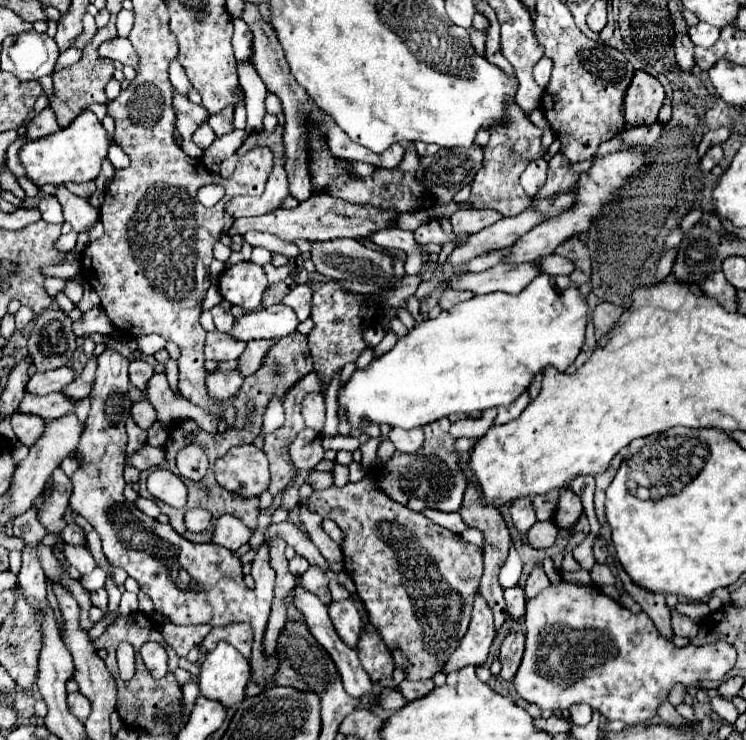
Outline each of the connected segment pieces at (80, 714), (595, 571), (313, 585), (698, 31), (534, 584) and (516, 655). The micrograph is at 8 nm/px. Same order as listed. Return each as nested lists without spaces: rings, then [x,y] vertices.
[[[74,692],[74,694],[68,694],[68,708],[70,708],[70,712],[76,716],[76,718],[80,718],[82,722],[88,718],[88,714],[90,714],[90,704],[88,704],[88,700],[80,694],[80,692]]]
[[[594,564],[594,568],[590,570],[590,576],[594,580],[594,584],[598,586],[606,586],[606,584],[614,584],[614,574],[610,572],[610,568],[606,564]]]
[[[310,566],[302,576],[300,576],[304,588],[308,588],[310,592],[316,592],[316,596],[320,596],[320,600],[324,604],[330,604],[332,598],[330,598],[330,588],[328,588],[328,582],[330,582],[330,572],[328,570],[322,570],[322,568],[316,568],[316,566]]]
[[[700,22],[698,26],[688,28],[690,40],[692,40],[696,46],[702,46],[702,48],[710,48],[712,44],[716,44],[718,34],[720,34],[720,30],[718,30],[716,26],[710,26],[710,24],[704,24],[704,22]]]
[[[536,564],[534,566],[534,570],[528,574],[528,578],[526,578],[526,596],[528,598],[534,598],[538,592],[542,592],[544,588],[548,588],[550,586],[550,580],[548,580],[548,576],[544,574],[544,570],[542,570],[542,564]]]
[[[512,632],[504,638],[502,648],[500,648],[500,678],[502,680],[512,680],[512,676],[516,674],[516,668],[520,666],[524,654],[524,634],[522,632]]]

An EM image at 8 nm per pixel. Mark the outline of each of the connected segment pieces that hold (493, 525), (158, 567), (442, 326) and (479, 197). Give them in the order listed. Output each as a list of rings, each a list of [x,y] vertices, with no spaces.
[[[468,484],[466,488],[466,494],[464,494],[464,504],[460,508],[460,516],[464,518],[464,522],[470,526],[470,528],[478,528],[484,538],[486,538],[486,546],[484,546],[484,576],[482,576],[482,584],[480,584],[480,592],[484,592],[484,598],[488,600],[488,606],[492,608],[494,612],[494,624],[496,628],[500,630],[502,624],[506,622],[506,602],[502,598],[502,588],[498,584],[498,572],[502,568],[502,564],[506,562],[508,558],[508,548],[510,548],[510,532],[508,532],[508,526],[506,526],[506,520],[502,516],[502,512],[492,506],[492,504],[484,504],[478,488],[474,484]]]
[[[106,350],[98,356],[98,370],[96,370],[96,384],[90,392],[90,416],[88,416],[88,424],[84,428],[84,434],[80,438],[78,444],[78,452],[80,452],[80,468],[76,472],[76,476],[72,476],[72,484],[74,484],[74,492],[70,498],[70,506],[78,512],[84,514],[84,518],[94,526],[94,530],[100,534],[102,540],[102,550],[106,560],[112,566],[120,566],[128,572],[128,576],[132,576],[140,590],[144,594],[148,594],[154,602],[154,610],[164,614],[170,622],[174,624],[210,624],[210,626],[226,626],[226,624],[234,624],[234,622],[246,622],[254,628],[254,650],[252,650],[252,670],[254,676],[260,684],[270,686],[274,680],[274,672],[278,668],[278,656],[266,656],[262,652],[262,634],[268,622],[268,612],[270,612],[270,602],[272,602],[272,590],[274,590],[274,570],[268,564],[268,544],[264,542],[258,552],[256,558],[252,562],[252,576],[256,580],[256,588],[248,592],[248,586],[244,584],[244,574],[242,574],[242,564],[240,558],[236,558],[228,548],[220,548],[218,544],[192,544],[184,538],[180,538],[176,532],[172,532],[172,528],[168,524],[160,524],[154,518],[148,518],[146,514],[142,514],[132,502],[128,502],[122,494],[124,490],[124,478],[122,478],[122,470],[124,470],[124,450],[128,444],[128,434],[126,434],[126,416],[130,414],[130,406],[132,402],[126,400],[128,394],[128,358],[124,358],[120,352],[114,350]]]
[[[536,276],[520,294],[492,292],[474,296],[450,310],[444,310],[434,320],[424,320],[396,346],[370,362],[368,368],[356,370],[346,386],[340,390],[338,400],[346,406],[350,426],[362,430],[364,418],[376,424],[390,424],[402,428],[416,428],[434,422],[448,414],[480,412],[490,406],[506,406],[526,392],[538,372],[554,366],[558,372],[576,360],[586,336],[588,302],[580,292],[580,286],[572,284],[570,276]]]
[[[512,104],[512,124],[508,124],[508,128],[490,128],[489,132],[488,146],[484,148],[484,164],[472,182],[470,202],[474,208],[492,208],[502,216],[516,216],[532,202],[532,198],[522,192],[518,180],[532,160],[546,154],[546,148],[542,146],[542,130],[536,128],[516,104]]]

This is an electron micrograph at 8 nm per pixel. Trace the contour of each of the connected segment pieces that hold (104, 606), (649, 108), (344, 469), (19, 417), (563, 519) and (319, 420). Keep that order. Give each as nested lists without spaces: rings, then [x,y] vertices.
[[[102,588],[102,590],[92,592],[92,604],[94,604],[94,606],[98,606],[98,608],[104,612],[104,616],[108,614],[108,594],[106,594],[106,590],[104,590],[104,588]]]
[[[638,70],[628,88],[628,98],[624,100],[626,124],[628,126],[654,124],[662,104],[664,104],[662,84],[654,76]]]
[[[336,464],[334,466],[334,470],[332,470],[333,477],[334,477],[334,484],[336,486],[342,487],[350,481],[349,473],[348,473],[348,466],[344,464]]]
[[[16,412],[12,418],[12,428],[18,436],[18,440],[24,444],[24,446],[32,446],[44,432],[44,420],[40,416],[34,416],[34,414],[20,414]]]
[[[562,488],[560,490],[560,504],[554,514],[554,522],[558,528],[572,528],[582,514],[582,502],[580,498],[572,492],[572,488]]]
[[[312,392],[312,396],[304,398],[302,404],[302,416],[306,420],[306,426],[316,430],[320,434],[324,420],[326,420],[326,406],[324,406],[324,396],[320,392]]]

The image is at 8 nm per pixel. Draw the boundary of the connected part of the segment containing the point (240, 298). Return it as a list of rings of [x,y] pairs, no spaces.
[[[240,262],[226,268],[218,282],[222,298],[226,298],[230,304],[242,306],[244,310],[260,306],[266,286],[268,280],[264,268],[254,262]]]

